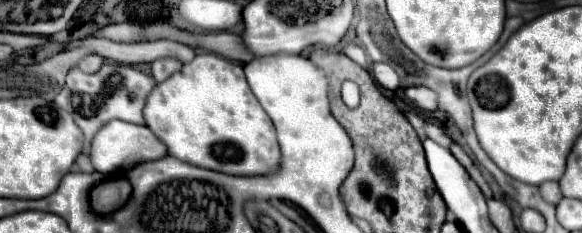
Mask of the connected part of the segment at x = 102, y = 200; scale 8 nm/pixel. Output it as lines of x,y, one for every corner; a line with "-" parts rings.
106,179
106,183
100,183
92,189
92,209
100,215
108,215
112,211
118,211
132,195
132,185
128,179

